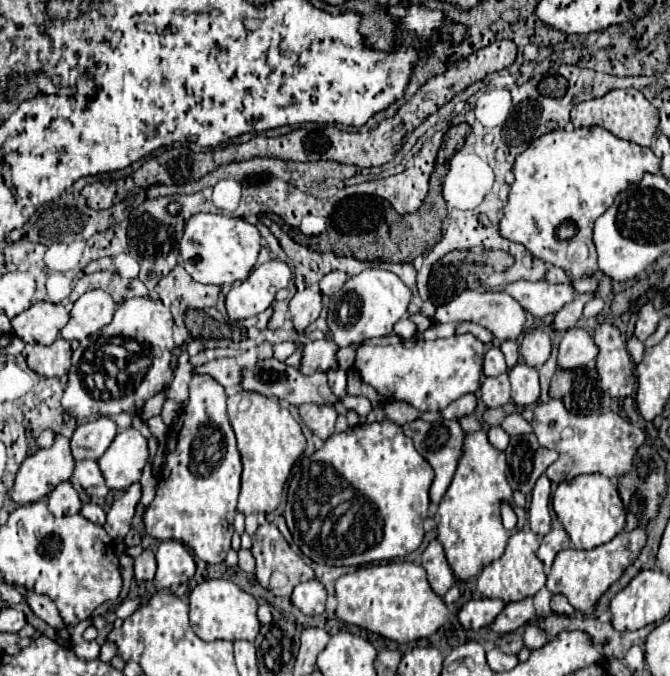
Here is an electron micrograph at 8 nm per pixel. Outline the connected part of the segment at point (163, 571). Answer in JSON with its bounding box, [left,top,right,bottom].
[153,541,195,589]

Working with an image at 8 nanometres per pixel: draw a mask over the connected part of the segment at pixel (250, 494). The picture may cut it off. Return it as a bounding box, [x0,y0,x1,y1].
[227,391,307,515]

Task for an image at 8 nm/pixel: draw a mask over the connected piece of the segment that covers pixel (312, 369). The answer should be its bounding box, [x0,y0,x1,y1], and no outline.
[299,339,337,375]

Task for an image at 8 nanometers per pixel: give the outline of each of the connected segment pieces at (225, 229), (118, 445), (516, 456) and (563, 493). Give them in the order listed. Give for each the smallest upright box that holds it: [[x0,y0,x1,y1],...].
[[181,213,261,285],[99,427,147,491],[507,433,559,495],[551,473,625,549]]

